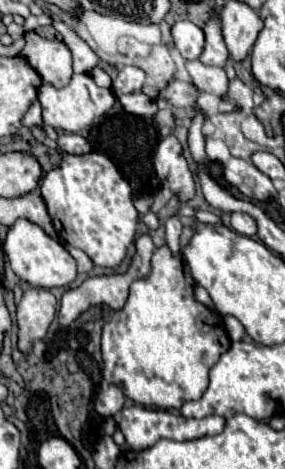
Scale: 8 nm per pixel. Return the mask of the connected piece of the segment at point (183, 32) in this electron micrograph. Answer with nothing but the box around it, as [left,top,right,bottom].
[172,21,204,59]

